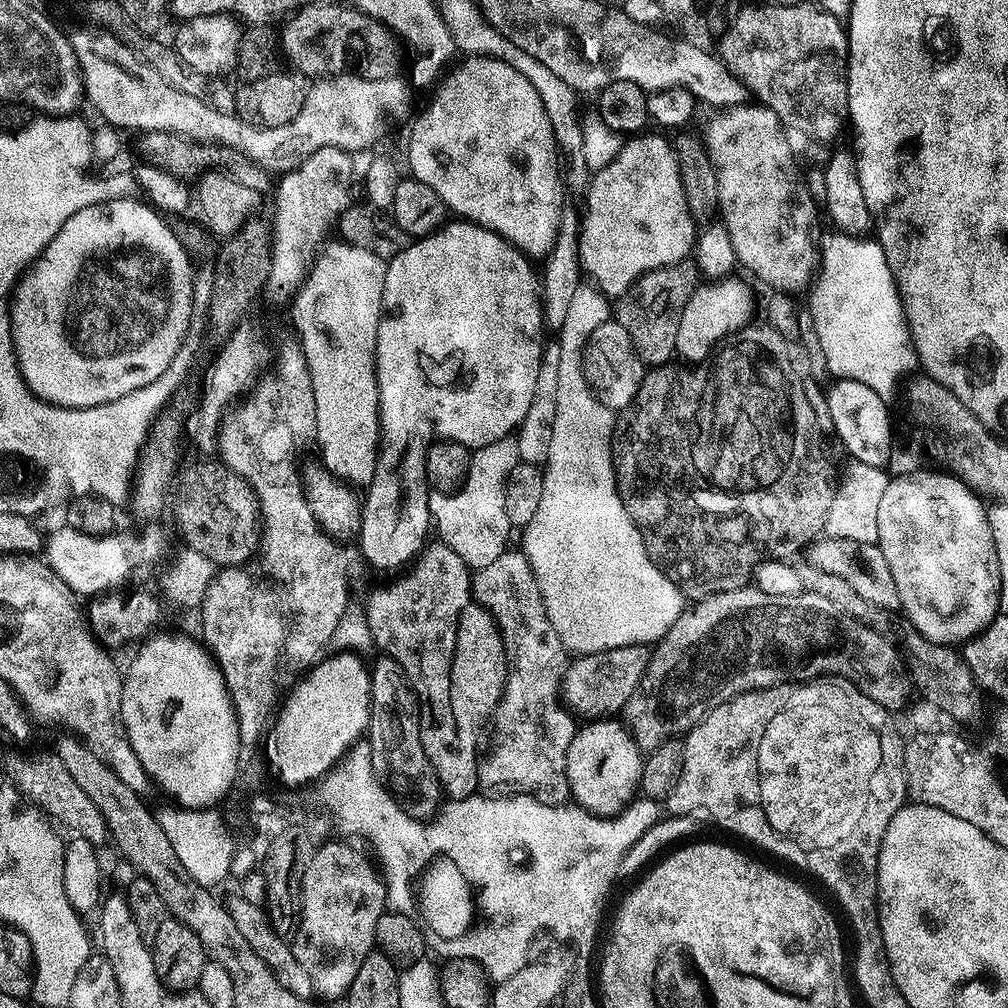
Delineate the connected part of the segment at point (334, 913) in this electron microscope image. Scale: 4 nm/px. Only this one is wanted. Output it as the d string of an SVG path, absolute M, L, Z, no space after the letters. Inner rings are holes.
M335 839L321 848L319 845L312 853L310 866L306 866L306 878L302 878L302 922L298 926L296 939L291 941L294 958L298 958L298 966L306 970L313 993L324 1000L347 997L354 974L358 974L362 962L373 951L378 918L384 916L388 902L384 877L380 875L373 857L363 847L347 839Z

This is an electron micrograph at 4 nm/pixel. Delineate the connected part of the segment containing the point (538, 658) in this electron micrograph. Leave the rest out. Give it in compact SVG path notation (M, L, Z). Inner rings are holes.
M505 550L498 558L494 558L494 562L490 562L490 566L482 566L472 572L472 596L494 618L504 643L508 663L508 677L504 683L504 692L500 695L500 705L496 707L486 747L479 757L479 791L493 798L532 796L543 804L563 804L570 796L566 754L578 727L572 713L564 707L560 699L560 683L564 670L570 663L570 656L564 651L561 633L559 636L552 625L555 624L553 617L546 614L546 606L542 602L542 594L538 590L538 582L534 578L530 562L523 551L512 551Z

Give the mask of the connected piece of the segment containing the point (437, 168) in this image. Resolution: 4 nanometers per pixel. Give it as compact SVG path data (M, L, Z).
M469 56L461 59L461 64L441 82L428 104L428 109L412 124L412 133L408 136L408 168L411 179L422 182L442 198L442 202L448 207L449 213L465 220L471 220L473 224L481 224L484 228L497 232L499 236L506 237L519 252L529 258L544 258L555 244L556 235L559 233L559 218L562 205L565 203L564 192L560 189L560 164L554 130L550 126L550 118L546 118L546 110L542 106L542 98L514 66L510 66L501 60L495 60L489 56Z

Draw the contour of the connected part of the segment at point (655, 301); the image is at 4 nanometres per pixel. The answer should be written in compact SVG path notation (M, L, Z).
M688 262L655 268L638 277L615 301L614 319L620 323L622 330L626 330L626 334L630 334L638 358L644 365L664 366L674 356L678 322L682 322L682 310L686 310L686 302L697 287L695 277L693 265Z

